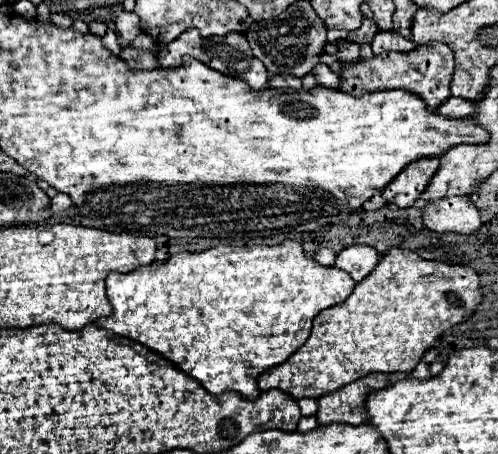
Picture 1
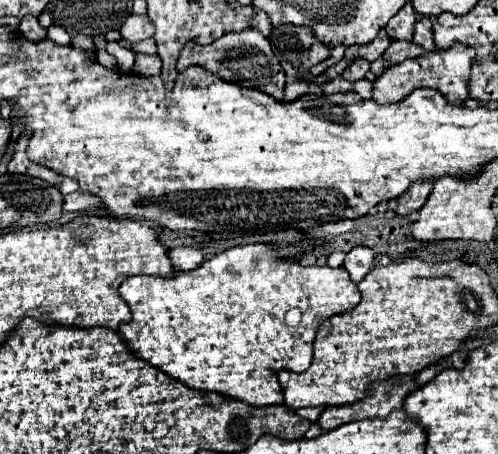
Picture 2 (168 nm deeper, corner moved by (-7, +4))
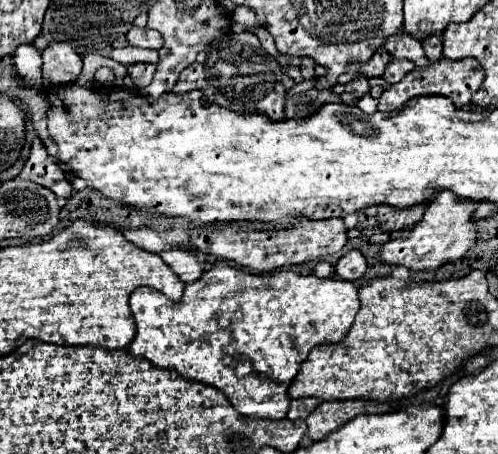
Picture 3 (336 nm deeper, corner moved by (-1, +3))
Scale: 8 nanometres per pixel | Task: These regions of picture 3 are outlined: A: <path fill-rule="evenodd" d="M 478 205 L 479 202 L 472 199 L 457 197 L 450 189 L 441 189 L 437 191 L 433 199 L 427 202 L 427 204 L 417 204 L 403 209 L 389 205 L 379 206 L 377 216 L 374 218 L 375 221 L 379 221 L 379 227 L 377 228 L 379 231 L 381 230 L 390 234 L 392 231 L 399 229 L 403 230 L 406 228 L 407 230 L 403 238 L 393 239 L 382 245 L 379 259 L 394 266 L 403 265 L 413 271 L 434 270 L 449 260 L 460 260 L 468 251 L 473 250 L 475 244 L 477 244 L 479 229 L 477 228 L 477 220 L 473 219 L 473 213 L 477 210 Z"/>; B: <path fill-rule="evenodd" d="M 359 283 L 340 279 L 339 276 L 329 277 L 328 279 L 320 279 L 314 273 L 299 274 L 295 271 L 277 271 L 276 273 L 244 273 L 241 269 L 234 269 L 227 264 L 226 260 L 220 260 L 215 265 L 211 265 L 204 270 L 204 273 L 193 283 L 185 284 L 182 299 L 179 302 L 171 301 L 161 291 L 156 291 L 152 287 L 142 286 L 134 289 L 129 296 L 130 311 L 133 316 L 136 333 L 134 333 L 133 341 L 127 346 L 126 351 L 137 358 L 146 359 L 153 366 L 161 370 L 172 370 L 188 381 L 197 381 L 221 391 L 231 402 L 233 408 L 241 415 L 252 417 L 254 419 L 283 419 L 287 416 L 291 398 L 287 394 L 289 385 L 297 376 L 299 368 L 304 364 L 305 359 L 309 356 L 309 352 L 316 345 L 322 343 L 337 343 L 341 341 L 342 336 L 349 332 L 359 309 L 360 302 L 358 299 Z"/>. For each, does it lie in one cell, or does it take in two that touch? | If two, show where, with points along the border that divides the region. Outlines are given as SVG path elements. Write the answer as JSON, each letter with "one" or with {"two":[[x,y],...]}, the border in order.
{"A":{"two":[[426,204],[422,216],[410,227],[406,228]]},"B":"one"}

